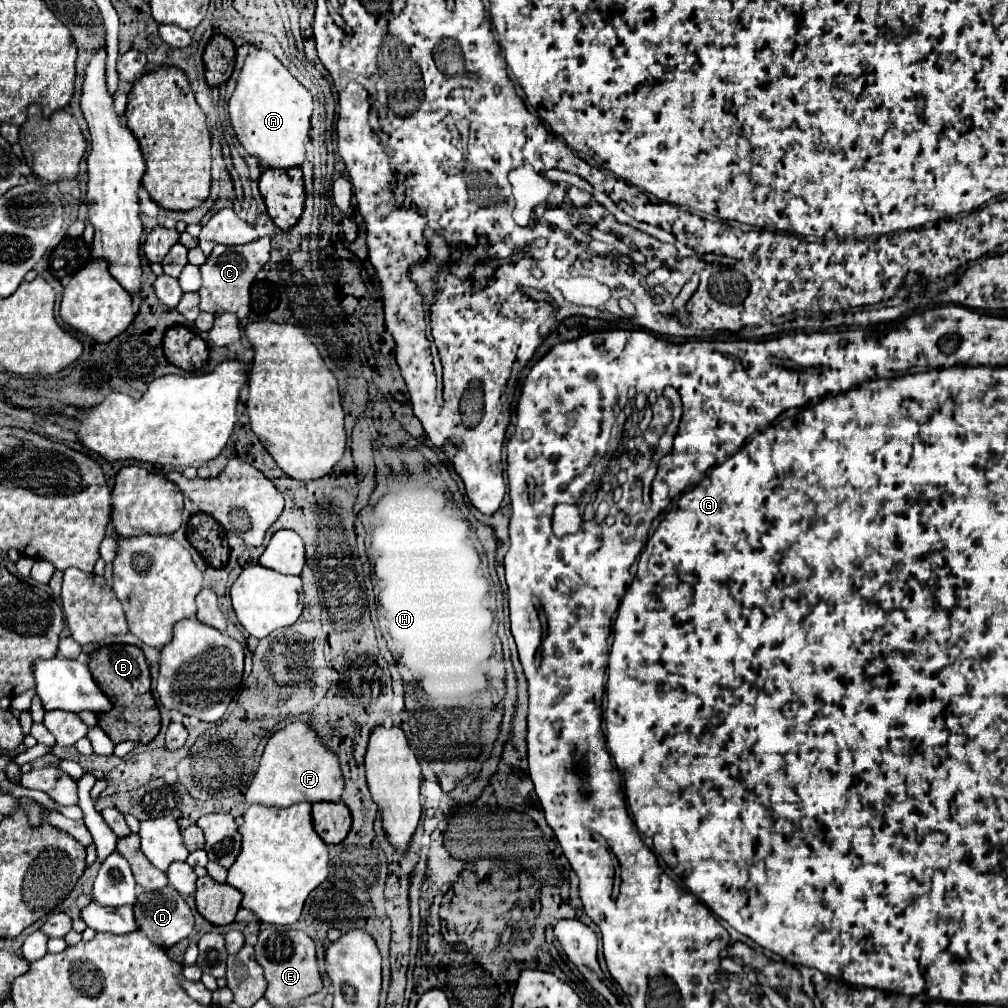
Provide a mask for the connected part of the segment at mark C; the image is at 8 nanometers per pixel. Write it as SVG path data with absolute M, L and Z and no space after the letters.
M258 238L250 244L242 246L214 246L212 254L200 266L202 272L202 288L200 294L200 310L210 314L222 312L238 312L242 306L250 304L250 286L256 280L256 272L268 262L270 256L270 238Z

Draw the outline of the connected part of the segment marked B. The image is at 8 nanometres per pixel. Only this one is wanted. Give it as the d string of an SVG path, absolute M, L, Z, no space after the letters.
M108 644L100 646L90 654L88 668L98 684L98 688L110 700L110 710L96 714L98 726L108 734L108 738L118 744L124 740L150 742L160 730L160 714L156 700L150 692L150 670L144 652L130 644Z

